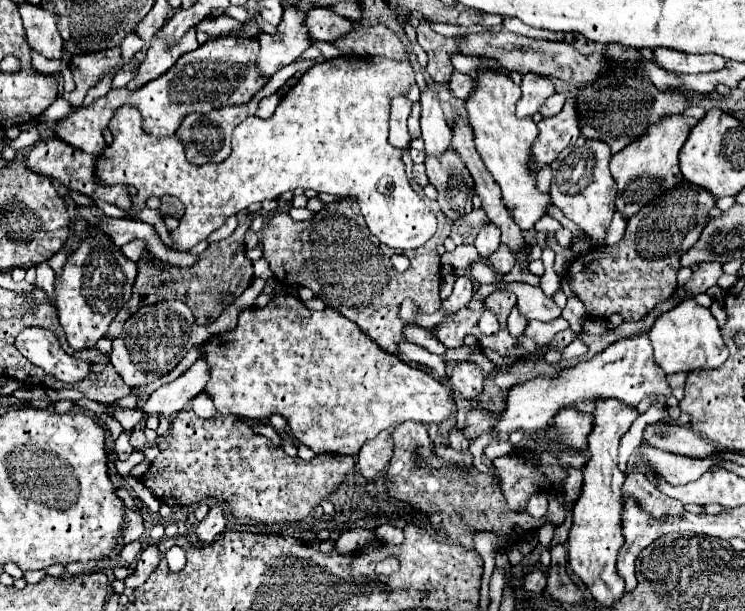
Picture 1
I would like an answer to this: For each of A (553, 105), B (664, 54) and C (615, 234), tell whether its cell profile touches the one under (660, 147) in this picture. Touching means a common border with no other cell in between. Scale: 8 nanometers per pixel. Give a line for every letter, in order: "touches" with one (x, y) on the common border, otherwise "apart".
A: apart
B: apart
C: touches (621, 214)

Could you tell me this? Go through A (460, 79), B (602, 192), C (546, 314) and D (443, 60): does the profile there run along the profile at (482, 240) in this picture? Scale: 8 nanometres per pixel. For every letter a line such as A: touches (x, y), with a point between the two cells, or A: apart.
A: apart
B: apart
C: apart
D: apart

